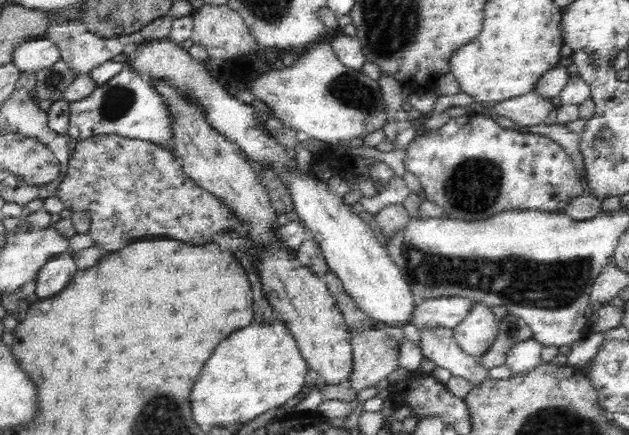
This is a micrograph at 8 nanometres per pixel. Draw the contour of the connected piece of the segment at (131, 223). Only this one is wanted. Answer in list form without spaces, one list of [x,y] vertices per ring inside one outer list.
[[[96,135],[91,136],[90,139],[78,141],[70,156],[66,176],[58,185],[55,196],[58,196],[65,206],[73,212],[87,212],[91,223],[89,228],[90,235],[98,245],[104,246],[104,249],[109,254],[118,251],[122,246],[140,241],[142,238],[176,238],[176,240],[184,240],[188,244],[206,244],[206,242],[212,240],[214,234],[222,234],[226,230],[242,230],[242,223],[233,215],[235,210],[231,210],[219,198],[196,185],[183,171],[181,162],[174,156],[173,152],[152,141],[129,139],[120,135]]]

